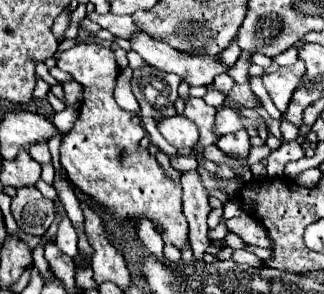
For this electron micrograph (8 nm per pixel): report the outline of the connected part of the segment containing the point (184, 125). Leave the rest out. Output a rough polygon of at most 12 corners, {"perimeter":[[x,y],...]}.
{"perimeter":[[186,116],[160,120],[162,136],[176,148],[194,148],[198,128]]}

